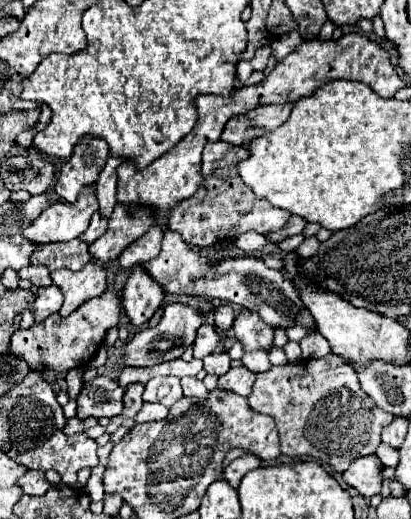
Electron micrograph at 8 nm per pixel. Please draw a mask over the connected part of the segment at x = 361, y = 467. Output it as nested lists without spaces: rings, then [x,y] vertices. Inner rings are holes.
[[[375,453],[369,457],[357,457],[357,461],[351,461],[349,469],[343,473],[343,479],[363,497],[373,497],[381,493],[383,465]]]

